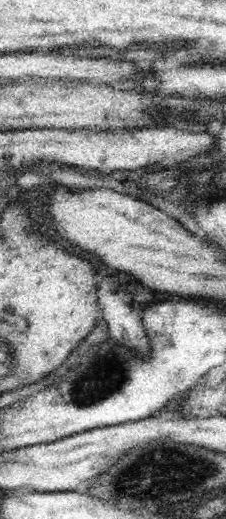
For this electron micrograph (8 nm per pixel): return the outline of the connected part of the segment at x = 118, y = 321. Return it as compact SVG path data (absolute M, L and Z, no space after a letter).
M98 285L96 288L101 315L107 322L111 340L120 341L144 353L144 360L147 360L148 342L145 338L144 325L132 309L130 302L118 292L108 292Z

